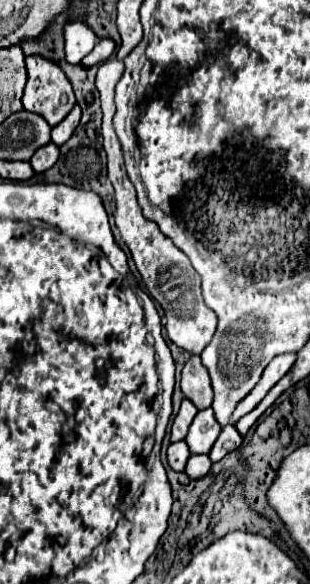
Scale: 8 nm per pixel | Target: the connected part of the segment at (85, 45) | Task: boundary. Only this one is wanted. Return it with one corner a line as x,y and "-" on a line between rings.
77,16
77,20
69,20
65,24
65,54
67,62
79,64
97,44
97,34
89,28
83,16

